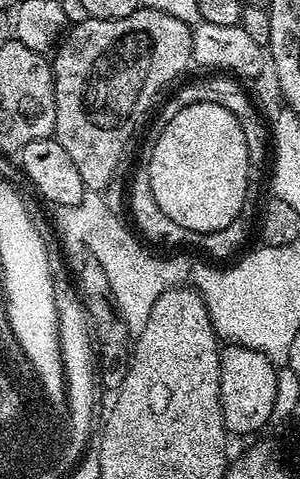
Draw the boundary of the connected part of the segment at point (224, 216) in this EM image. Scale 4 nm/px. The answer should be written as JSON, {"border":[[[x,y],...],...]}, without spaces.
{"border":[[[201,102],[187,106],[179,114],[174,115],[160,132],[160,136],[153,140],[151,161],[145,164],[152,186],[153,198],[157,198],[157,206],[165,210],[177,226],[185,226],[190,232],[216,232],[225,230],[233,218],[237,218],[245,211],[243,204],[247,200],[250,162],[246,152],[245,136],[241,126],[233,114],[225,106],[217,106],[209,102]]]}

